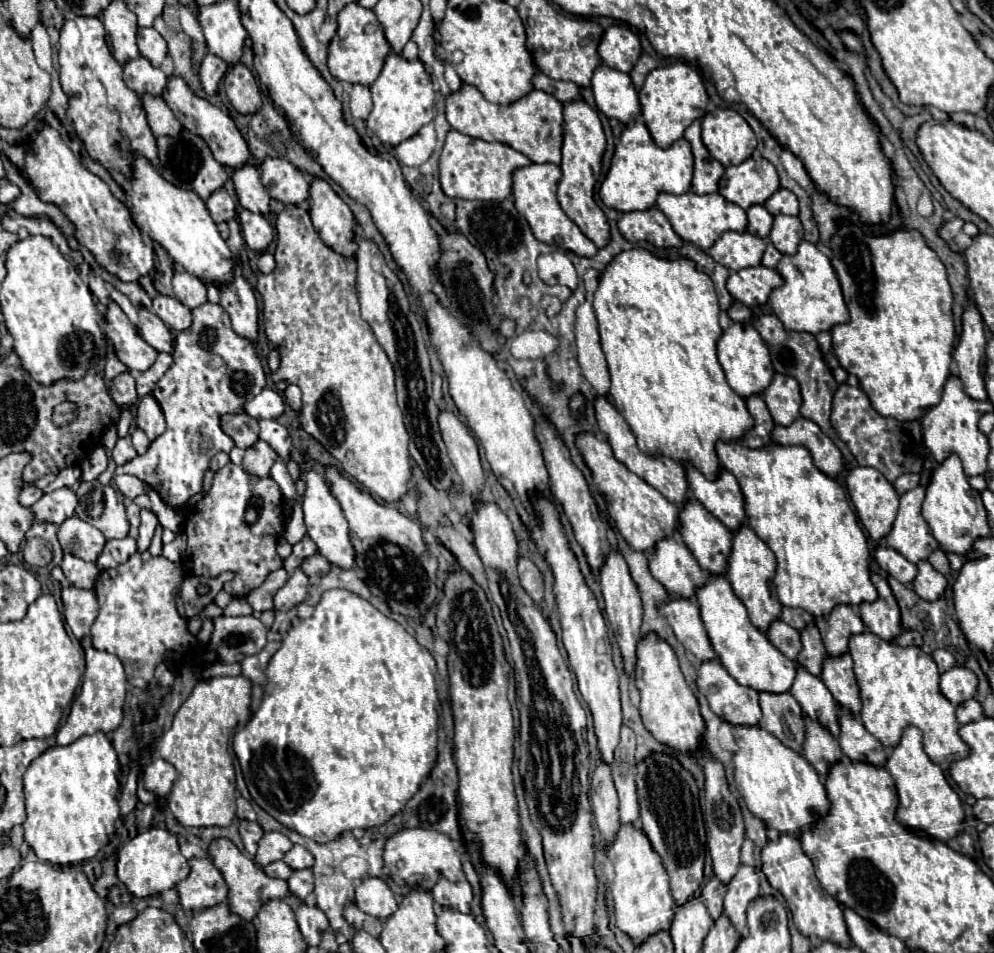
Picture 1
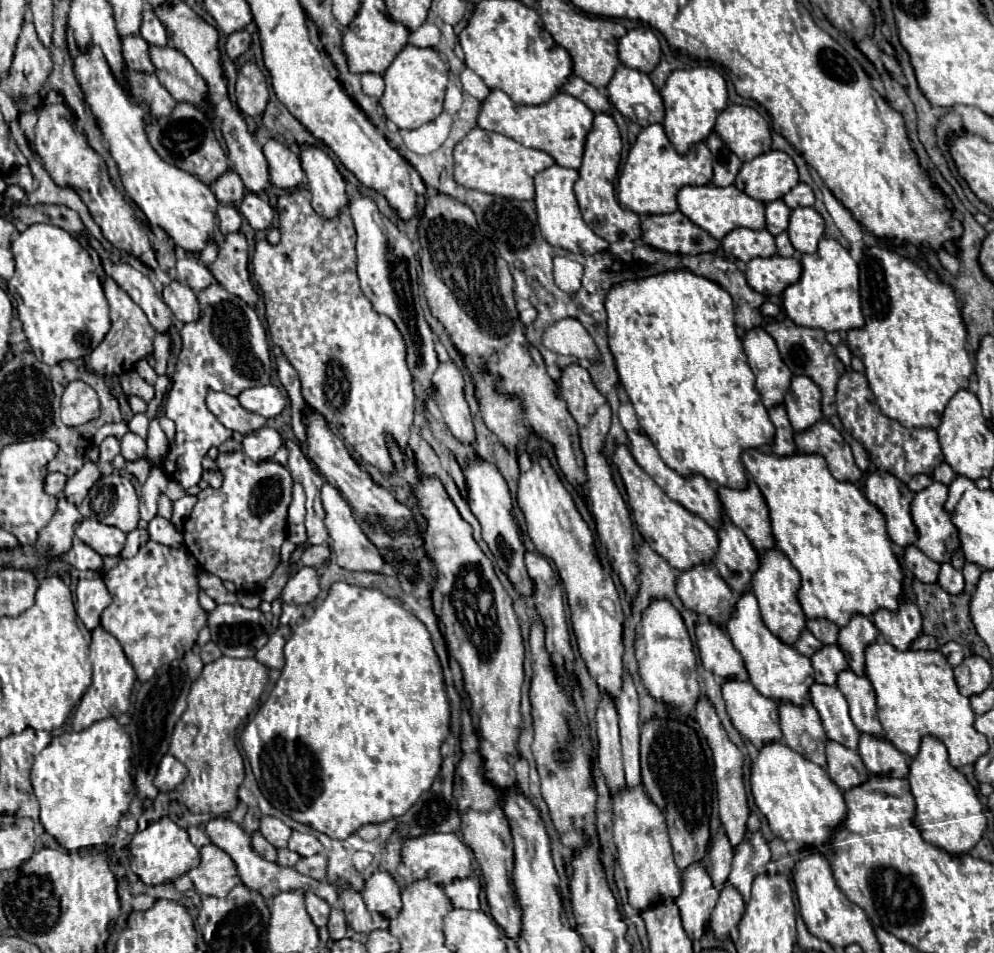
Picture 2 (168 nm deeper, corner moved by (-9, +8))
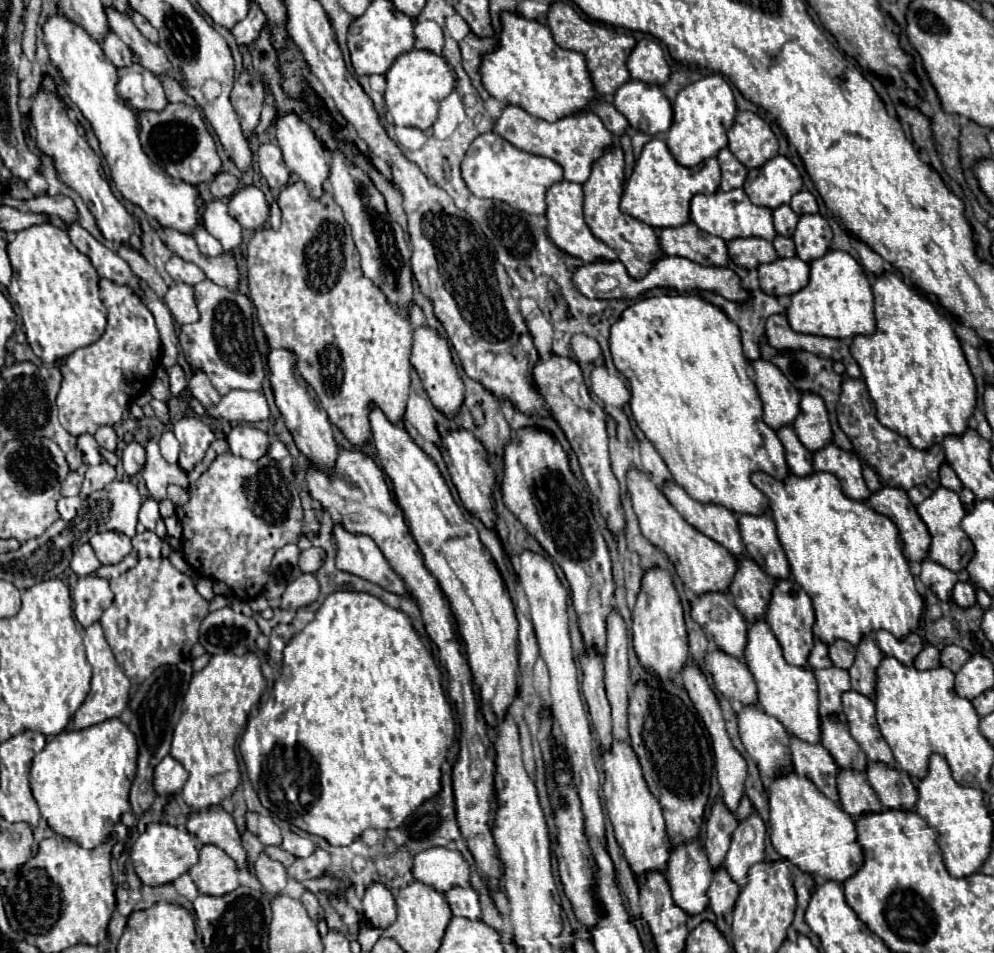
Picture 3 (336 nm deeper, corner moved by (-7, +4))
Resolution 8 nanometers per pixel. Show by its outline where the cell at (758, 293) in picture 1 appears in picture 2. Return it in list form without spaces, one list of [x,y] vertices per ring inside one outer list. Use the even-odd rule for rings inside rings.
[[[775,254],[771,258],[753,258],[745,270],[747,284],[763,296],[781,294],[789,284],[797,282],[799,276],[801,264],[797,256],[783,258]]]

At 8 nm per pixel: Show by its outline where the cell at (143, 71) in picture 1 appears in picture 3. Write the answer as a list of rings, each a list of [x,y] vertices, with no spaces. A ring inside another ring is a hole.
[[[109,32],[109,34],[103,38],[101,48],[103,48],[105,56],[107,56],[117,68],[119,68],[119,66],[131,66],[131,64],[133,64],[133,60],[131,60],[131,50],[123,44],[123,40],[121,40],[117,34]]]

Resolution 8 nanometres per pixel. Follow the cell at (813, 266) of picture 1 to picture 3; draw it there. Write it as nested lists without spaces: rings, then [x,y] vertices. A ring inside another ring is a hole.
[[[831,250],[823,258],[811,262],[809,266],[809,284],[791,296],[791,306],[787,308],[791,328],[801,334],[815,334],[841,340],[851,340],[859,334],[873,334],[873,294],[861,264],[847,252]]]

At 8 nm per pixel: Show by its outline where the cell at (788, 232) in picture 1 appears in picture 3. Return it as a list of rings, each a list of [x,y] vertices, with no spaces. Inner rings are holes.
[[[805,214],[797,224],[793,240],[797,246],[797,256],[803,262],[813,262],[815,258],[827,254],[833,232],[821,214]]]

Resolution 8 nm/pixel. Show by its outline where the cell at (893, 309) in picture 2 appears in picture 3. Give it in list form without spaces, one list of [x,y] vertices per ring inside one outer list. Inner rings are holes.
[[[885,272],[883,276],[877,276],[873,284],[873,296],[877,332],[871,336],[855,336],[851,342],[851,354],[861,366],[863,380],[875,402],[879,422],[905,436],[917,450],[927,450],[933,444],[941,444],[945,436],[963,434],[977,404],[977,390],[951,322],[947,316],[939,314],[927,298],[919,296],[895,274]]]

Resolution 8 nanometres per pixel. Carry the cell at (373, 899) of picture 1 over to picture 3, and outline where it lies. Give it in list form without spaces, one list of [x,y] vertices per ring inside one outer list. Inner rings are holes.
[[[375,882],[365,890],[363,916],[375,928],[387,928],[391,926],[391,922],[395,922],[395,916],[397,916],[395,898],[385,884]]]

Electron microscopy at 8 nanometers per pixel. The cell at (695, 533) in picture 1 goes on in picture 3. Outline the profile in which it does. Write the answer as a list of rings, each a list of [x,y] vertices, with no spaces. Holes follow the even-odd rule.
[[[749,558],[739,560],[735,580],[729,586],[733,602],[743,618],[751,624],[755,618],[765,618],[767,598],[771,598],[771,586],[775,582],[763,574],[763,570]]]

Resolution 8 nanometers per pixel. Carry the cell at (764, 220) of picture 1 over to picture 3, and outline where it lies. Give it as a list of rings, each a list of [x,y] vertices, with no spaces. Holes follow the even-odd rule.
[[[779,206],[777,210],[773,210],[773,220],[775,220],[775,230],[781,236],[791,238],[795,232],[795,226],[799,222],[799,216],[791,210],[791,206]]]

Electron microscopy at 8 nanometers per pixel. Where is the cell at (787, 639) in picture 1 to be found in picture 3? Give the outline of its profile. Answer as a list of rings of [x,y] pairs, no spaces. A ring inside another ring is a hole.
[[[815,640],[815,648],[813,648],[811,656],[809,656],[809,668],[817,670],[817,668],[831,668],[831,666],[833,666],[833,662],[829,658],[827,646],[823,646],[823,642]]]

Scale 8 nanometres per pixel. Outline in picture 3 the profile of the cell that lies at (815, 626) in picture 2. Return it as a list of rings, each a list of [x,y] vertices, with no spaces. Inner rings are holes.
[[[837,640],[835,644],[829,646],[829,656],[831,656],[835,666],[849,670],[853,666],[853,660],[855,660],[855,646],[851,646],[849,642]]]

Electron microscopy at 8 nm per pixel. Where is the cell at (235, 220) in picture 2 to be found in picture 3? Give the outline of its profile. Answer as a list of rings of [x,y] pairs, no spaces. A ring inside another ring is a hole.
[[[223,200],[207,202],[203,220],[207,232],[221,242],[225,252],[231,252],[241,244],[241,226],[227,214],[227,204]]]

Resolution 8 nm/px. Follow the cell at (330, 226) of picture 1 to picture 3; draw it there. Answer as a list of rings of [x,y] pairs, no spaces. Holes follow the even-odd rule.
[[[295,112],[277,114],[277,118],[275,118],[275,138],[277,138],[277,144],[283,152],[287,168],[291,172],[295,172],[305,182],[305,186],[307,186],[307,190],[311,192],[313,198],[319,198],[323,194],[323,182],[327,180],[327,174],[329,174],[329,158],[327,158],[323,144],[317,140],[313,130],[309,128],[309,124],[303,122]]]

